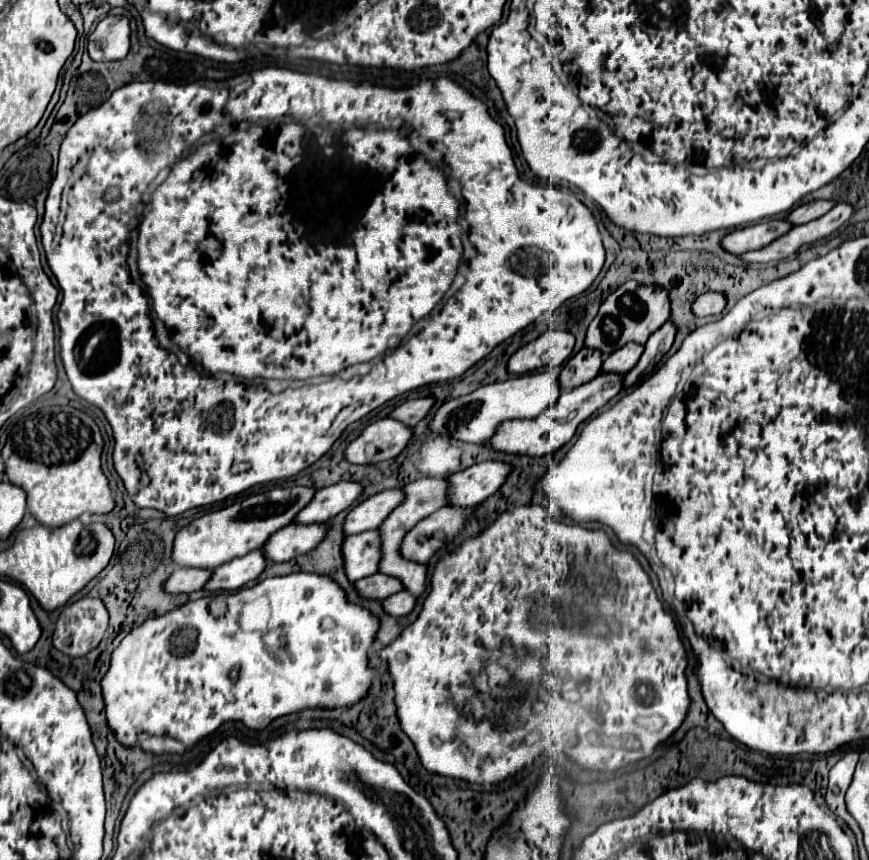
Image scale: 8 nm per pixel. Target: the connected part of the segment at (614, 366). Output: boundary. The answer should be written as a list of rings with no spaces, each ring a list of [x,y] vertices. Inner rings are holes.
[[[628,343],[628,345],[624,345],[622,349],[614,351],[612,355],[608,355],[608,357],[604,359],[602,371],[622,371],[622,375],[624,375],[624,373],[628,373],[628,371],[638,363],[642,351],[644,351],[642,345],[638,345],[638,343]]]

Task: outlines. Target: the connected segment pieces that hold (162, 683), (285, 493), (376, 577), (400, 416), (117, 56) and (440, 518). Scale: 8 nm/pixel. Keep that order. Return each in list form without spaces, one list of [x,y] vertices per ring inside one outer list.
[[[290,573],[284,577],[270,577],[270,579],[256,583],[254,587],[238,591],[238,593],[226,593],[226,595],[214,595],[214,597],[190,601],[190,603],[186,603],[162,617],[152,617],[152,621],[148,619],[144,625],[134,627],[122,639],[122,643],[114,649],[110,669],[102,679],[102,693],[104,693],[104,701],[106,701],[108,725],[116,731],[116,737],[120,743],[140,745],[144,751],[152,751],[152,753],[160,755],[166,751],[184,753],[200,737],[208,735],[210,731],[216,731],[224,721],[230,721],[230,719],[236,719],[236,721],[240,719],[250,729],[264,729],[272,719],[300,711],[304,707],[326,707],[326,709],[328,707],[338,707],[338,709],[350,707],[360,697],[364,697],[370,687],[372,669],[368,667],[366,651],[368,651],[376,631],[378,631],[378,619],[370,611],[366,611],[358,605],[350,605],[344,597],[344,591],[332,579],[320,577],[314,573]]]
[[[274,487],[268,493],[258,493],[224,509],[202,515],[176,533],[172,561],[178,567],[216,569],[222,563],[248,555],[250,551],[260,549],[274,531],[290,525],[296,513],[310,503],[314,493],[316,491],[310,487]]]
[[[374,573],[366,579],[356,581],[356,591],[364,599],[386,599],[386,597],[402,591],[402,583],[398,583],[398,579],[394,579],[394,577]]]
[[[424,397],[424,399],[412,399],[412,401],[404,401],[402,405],[398,405],[388,417],[398,419],[400,423],[406,423],[408,427],[414,427],[420,419],[426,417],[426,413],[430,411],[430,407],[434,405],[432,397]]]
[[[126,17],[102,19],[88,37],[88,53],[92,61],[120,61],[130,49],[130,25]]]
[[[442,507],[416,523],[400,543],[400,555],[414,563],[428,563],[428,559],[464,527],[472,509]]]

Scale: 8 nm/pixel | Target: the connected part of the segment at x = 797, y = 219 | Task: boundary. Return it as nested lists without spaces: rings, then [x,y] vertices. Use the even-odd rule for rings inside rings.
[[[812,201],[812,203],[804,203],[804,205],[796,207],[796,209],[792,209],[784,219],[790,219],[790,223],[794,223],[794,225],[802,225],[802,223],[808,223],[812,219],[822,217],[834,205],[836,205],[834,201]]]

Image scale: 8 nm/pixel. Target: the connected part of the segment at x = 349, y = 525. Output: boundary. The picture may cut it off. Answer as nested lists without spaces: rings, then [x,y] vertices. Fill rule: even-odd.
[[[388,489],[364,499],[348,513],[342,523],[342,531],[346,531],[346,535],[354,535],[376,529],[402,499],[404,495],[400,489]]]

